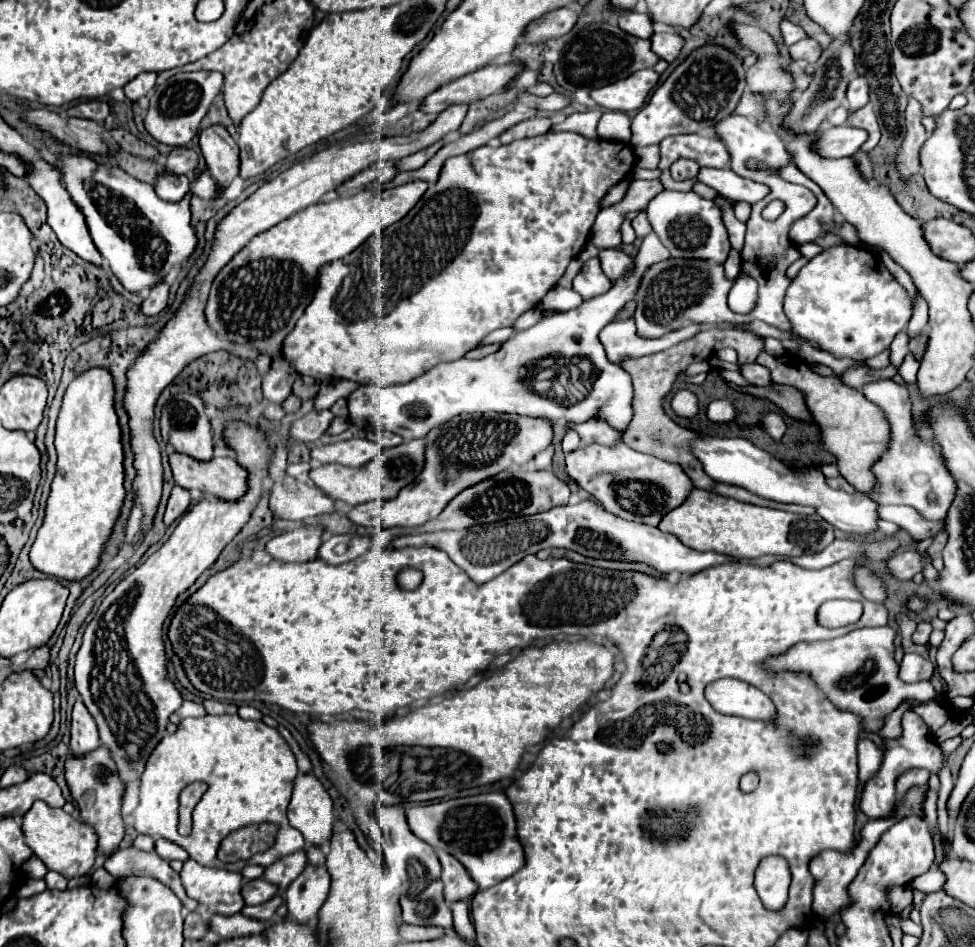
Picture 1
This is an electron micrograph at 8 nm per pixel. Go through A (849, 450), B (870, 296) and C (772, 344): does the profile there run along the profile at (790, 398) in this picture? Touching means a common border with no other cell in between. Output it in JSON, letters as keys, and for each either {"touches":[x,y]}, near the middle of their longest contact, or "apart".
{"A":{"touches":[797,389]},"B":"apart","C":"apart"}

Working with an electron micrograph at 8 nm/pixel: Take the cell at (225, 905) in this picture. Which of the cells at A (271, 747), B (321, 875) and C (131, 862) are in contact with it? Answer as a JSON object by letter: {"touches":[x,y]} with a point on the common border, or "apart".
{"A":{"touches":[213,866]},"B":"apart","C":{"touches":[186,893]}}

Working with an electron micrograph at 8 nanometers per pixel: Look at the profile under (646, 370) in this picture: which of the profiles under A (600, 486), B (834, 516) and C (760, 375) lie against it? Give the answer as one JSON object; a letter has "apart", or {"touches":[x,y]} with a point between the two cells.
{"A":{"touches":[661,459]},"B":{"touches":[732,483]},"C":{"touches":[748,363]}}

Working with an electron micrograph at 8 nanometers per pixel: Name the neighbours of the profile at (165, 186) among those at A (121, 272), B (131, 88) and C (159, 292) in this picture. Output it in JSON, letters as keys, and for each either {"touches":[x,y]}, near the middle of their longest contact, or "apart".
{"A":{"touches":[166,199]},"B":"apart","C":"apart"}

